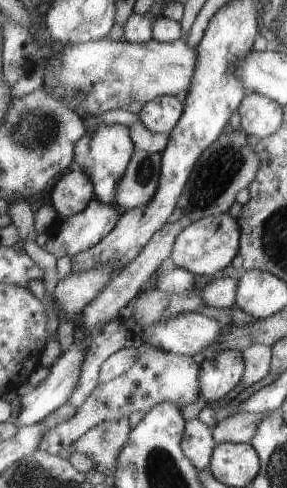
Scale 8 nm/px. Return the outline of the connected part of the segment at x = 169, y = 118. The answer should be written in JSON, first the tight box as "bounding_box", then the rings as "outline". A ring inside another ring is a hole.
{"bounding_box":[138,95,185,133],"outline":[[[164,95],[147,102],[138,112],[146,128],[155,133],[171,133],[180,122],[185,104],[174,95]]]}

